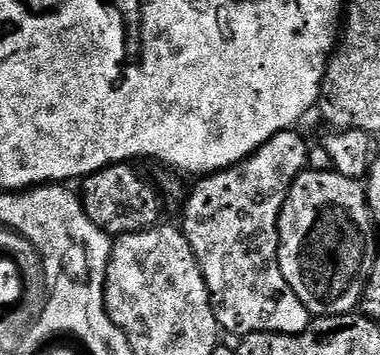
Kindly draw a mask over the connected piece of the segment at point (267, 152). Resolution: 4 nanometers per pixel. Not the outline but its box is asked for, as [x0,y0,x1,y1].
[183,129,311,336]

